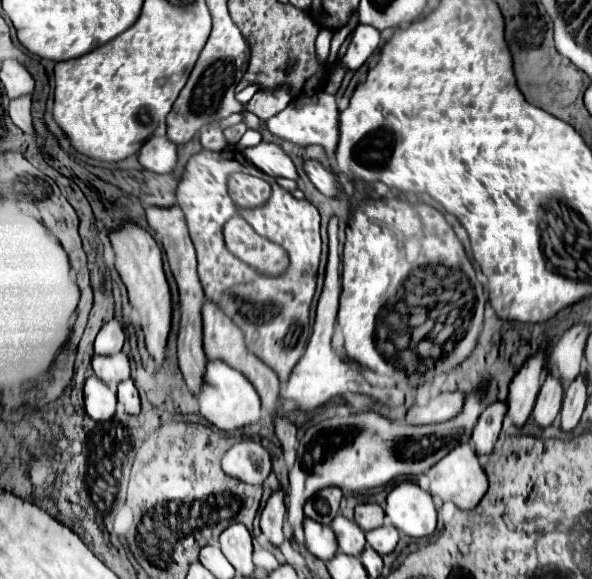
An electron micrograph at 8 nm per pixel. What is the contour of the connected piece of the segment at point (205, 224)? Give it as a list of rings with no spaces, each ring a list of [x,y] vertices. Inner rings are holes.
[[[226,148],[222,152],[202,150],[194,154],[178,184],[178,206],[186,216],[188,232],[198,254],[198,276],[208,300],[218,304],[226,316],[244,332],[246,348],[268,364],[284,382],[294,364],[306,350],[312,328],[308,320],[310,304],[316,290],[316,272],[320,264],[320,214],[308,200],[296,200],[290,192],[282,190],[274,178],[250,164],[242,152]],[[232,172],[246,172],[264,178],[272,184],[272,196],[264,206],[240,210],[242,218],[264,238],[280,244],[288,258],[288,270],[282,276],[266,276],[256,268],[232,258],[224,244],[222,228],[232,218],[232,198],[228,194],[228,178]],[[242,304],[278,304],[278,306],[242,306]]]

